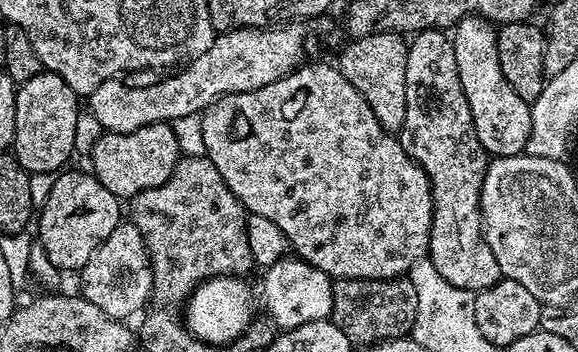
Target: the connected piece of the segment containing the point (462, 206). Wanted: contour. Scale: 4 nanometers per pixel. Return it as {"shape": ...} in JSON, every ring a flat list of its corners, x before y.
{"shape":[[424,29,409,42,406,54,408,111,400,140,406,154,430,180,434,210,428,260,452,287,464,287,477,295,503,280,500,263,482,238,480,191,488,154,476,135,472,111,460,87,453,40,441,29]]}

